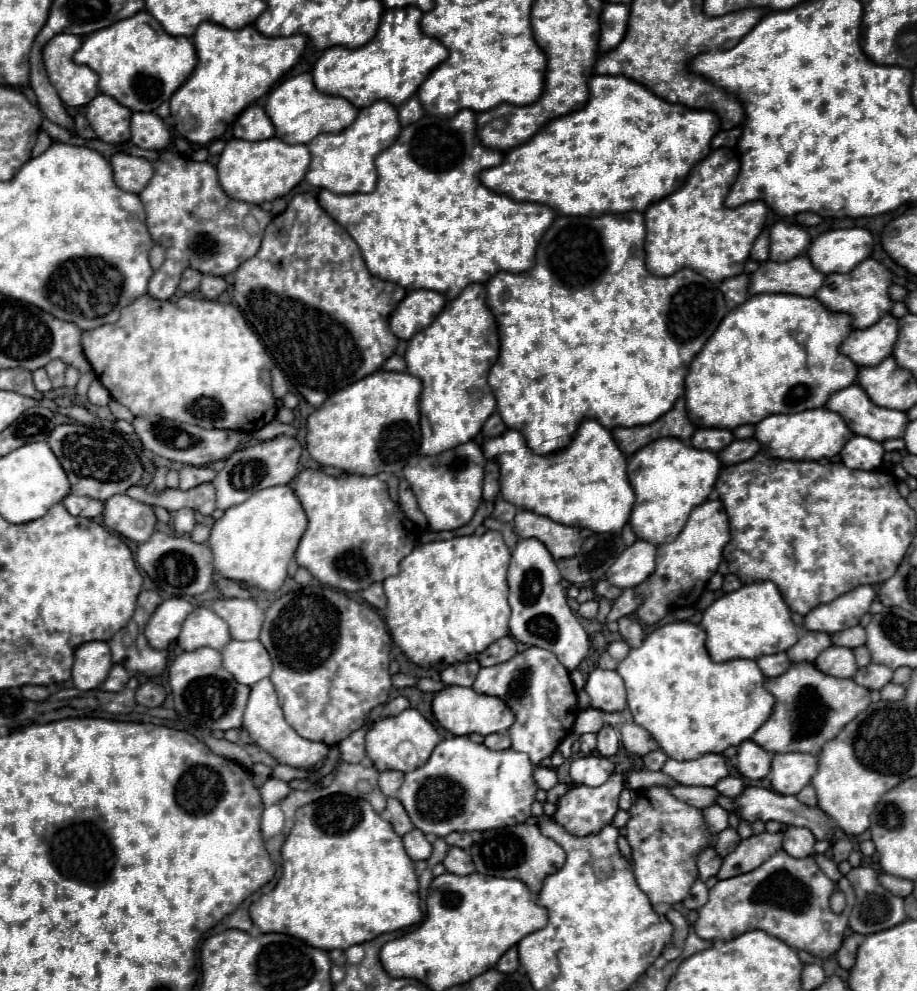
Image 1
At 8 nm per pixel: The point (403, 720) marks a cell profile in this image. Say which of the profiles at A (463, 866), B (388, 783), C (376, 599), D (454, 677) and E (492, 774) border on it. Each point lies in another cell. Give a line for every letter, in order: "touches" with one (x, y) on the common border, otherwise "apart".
A: apart
B: touches (393, 769)
C: apart
D: apart
E: touches (427, 759)

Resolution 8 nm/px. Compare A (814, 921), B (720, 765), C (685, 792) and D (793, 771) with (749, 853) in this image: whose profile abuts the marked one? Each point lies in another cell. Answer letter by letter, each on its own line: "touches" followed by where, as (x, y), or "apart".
A: touches (753, 869)
B: apart
C: apart
D: apart

